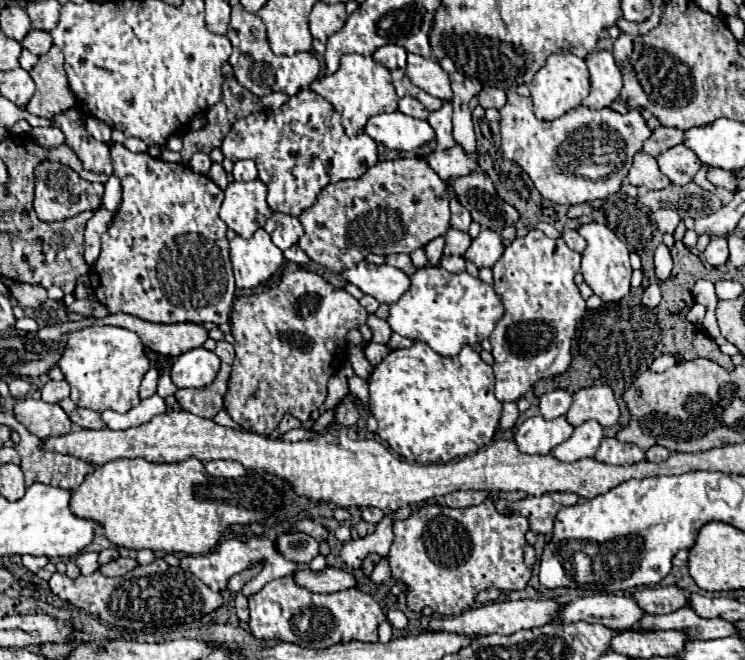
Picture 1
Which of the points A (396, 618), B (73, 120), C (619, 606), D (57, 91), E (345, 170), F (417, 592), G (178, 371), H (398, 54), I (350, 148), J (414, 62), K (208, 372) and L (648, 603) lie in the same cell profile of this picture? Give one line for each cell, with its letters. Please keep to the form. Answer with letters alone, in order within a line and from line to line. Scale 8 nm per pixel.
A
B
C
D
E I
F
G K
H
J
L

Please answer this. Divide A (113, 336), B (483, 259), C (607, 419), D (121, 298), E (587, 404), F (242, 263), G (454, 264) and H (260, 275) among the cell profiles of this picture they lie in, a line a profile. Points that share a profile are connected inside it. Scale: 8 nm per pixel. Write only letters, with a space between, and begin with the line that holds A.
A
B
C E
D
F H
G

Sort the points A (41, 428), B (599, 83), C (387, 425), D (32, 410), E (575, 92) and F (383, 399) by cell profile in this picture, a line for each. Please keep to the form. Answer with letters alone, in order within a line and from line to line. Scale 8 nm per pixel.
A D
B
C F
E

